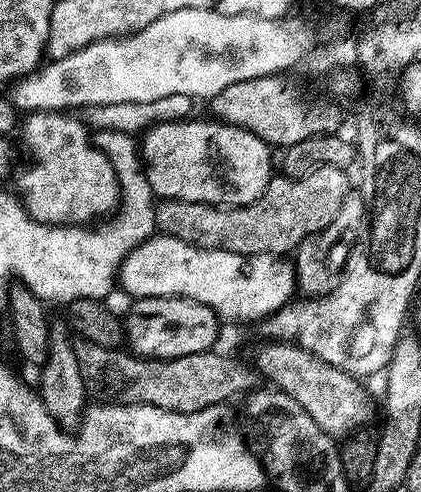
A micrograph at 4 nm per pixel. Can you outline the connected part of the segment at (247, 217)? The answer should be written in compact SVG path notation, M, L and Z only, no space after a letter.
M320 167L302 177L276 175L271 178L265 192L252 204L235 206L216 206L212 204L192 203L191 201L163 200L156 209L156 225L163 234L180 238L191 245L203 249L220 249L232 251L234 254L254 256L256 254L272 254L285 256L295 252L300 242L308 235L328 227L339 214L344 199L349 196L349 172L338 167Z

